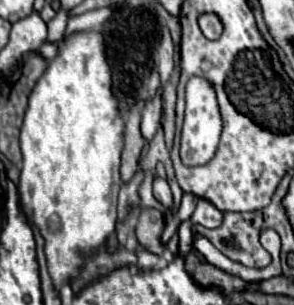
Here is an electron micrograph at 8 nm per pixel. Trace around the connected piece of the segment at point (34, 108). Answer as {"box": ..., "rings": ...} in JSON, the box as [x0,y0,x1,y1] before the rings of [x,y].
{"box":[20,32,124,284],"rings":[[[74,32],[58,44],[58,54],[48,68],[38,78],[36,86],[28,96],[28,108],[24,114],[24,124],[20,132],[20,148],[24,156],[24,166],[20,174],[20,202],[24,210],[32,210],[32,222],[38,224],[42,236],[46,238],[46,258],[48,270],[56,284],[68,282],[76,276],[82,264],[80,252],[96,250],[116,226],[116,202],[120,180],[120,154],[122,154],[122,132],[124,118],[120,114],[120,104],[112,92],[112,68],[108,64],[106,38],[102,32]]]}

